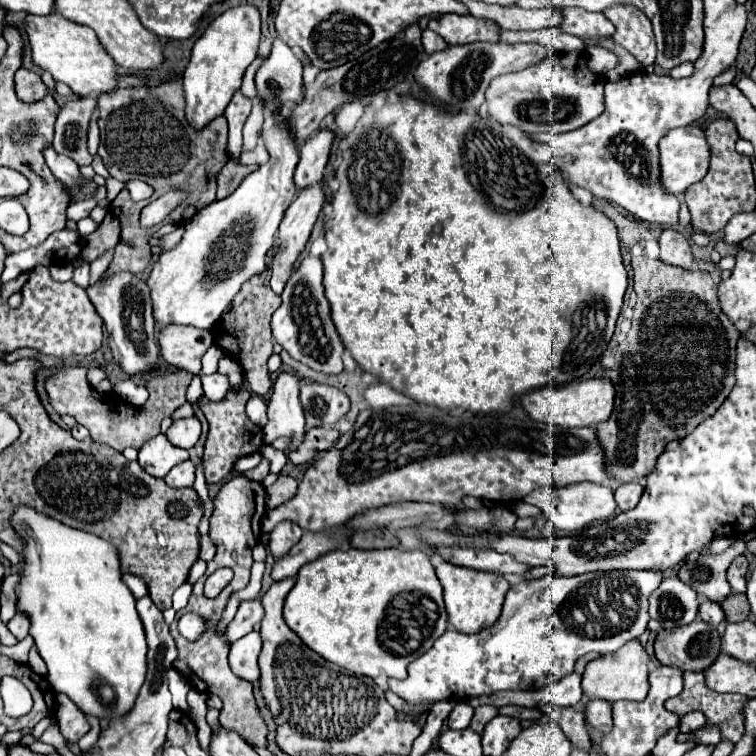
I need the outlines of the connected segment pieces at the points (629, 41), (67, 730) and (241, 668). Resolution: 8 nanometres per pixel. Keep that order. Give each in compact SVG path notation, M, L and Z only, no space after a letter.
M613 5L603 11L617 27L613 43L625 47L643 67L655 61L655 37L649 17L633 5Z
M65 695L55 697L55 717L57 717L57 725L61 729L61 735L69 743L77 743L89 731L85 713L79 711Z
M251 631L249 635L237 639L231 645L229 665L239 677L257 681L261 677L259 653L261 653L261 635L259 635L259 631Z

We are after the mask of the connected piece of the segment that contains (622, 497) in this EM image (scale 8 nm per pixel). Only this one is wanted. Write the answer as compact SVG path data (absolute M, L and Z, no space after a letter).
M623 483L615 491L617 507L621 511L629 511L629 509L633 509L639 503L641 495L643 495L643 485L641 483Z

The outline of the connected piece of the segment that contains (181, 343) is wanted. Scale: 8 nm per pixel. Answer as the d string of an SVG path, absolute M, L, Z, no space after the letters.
M167 325L159 333L161 355L167 363L193 375L201 369L205 351L213 345L213 333L197 327Z

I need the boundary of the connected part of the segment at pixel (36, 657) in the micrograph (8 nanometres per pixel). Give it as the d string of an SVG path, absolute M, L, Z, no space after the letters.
M31 647L31 651L29 651L29 667L31 667L35 673L39 673L39 675L45 675L45 673L47 673L47 667L45 667L45 663L43 663L37 647Z

